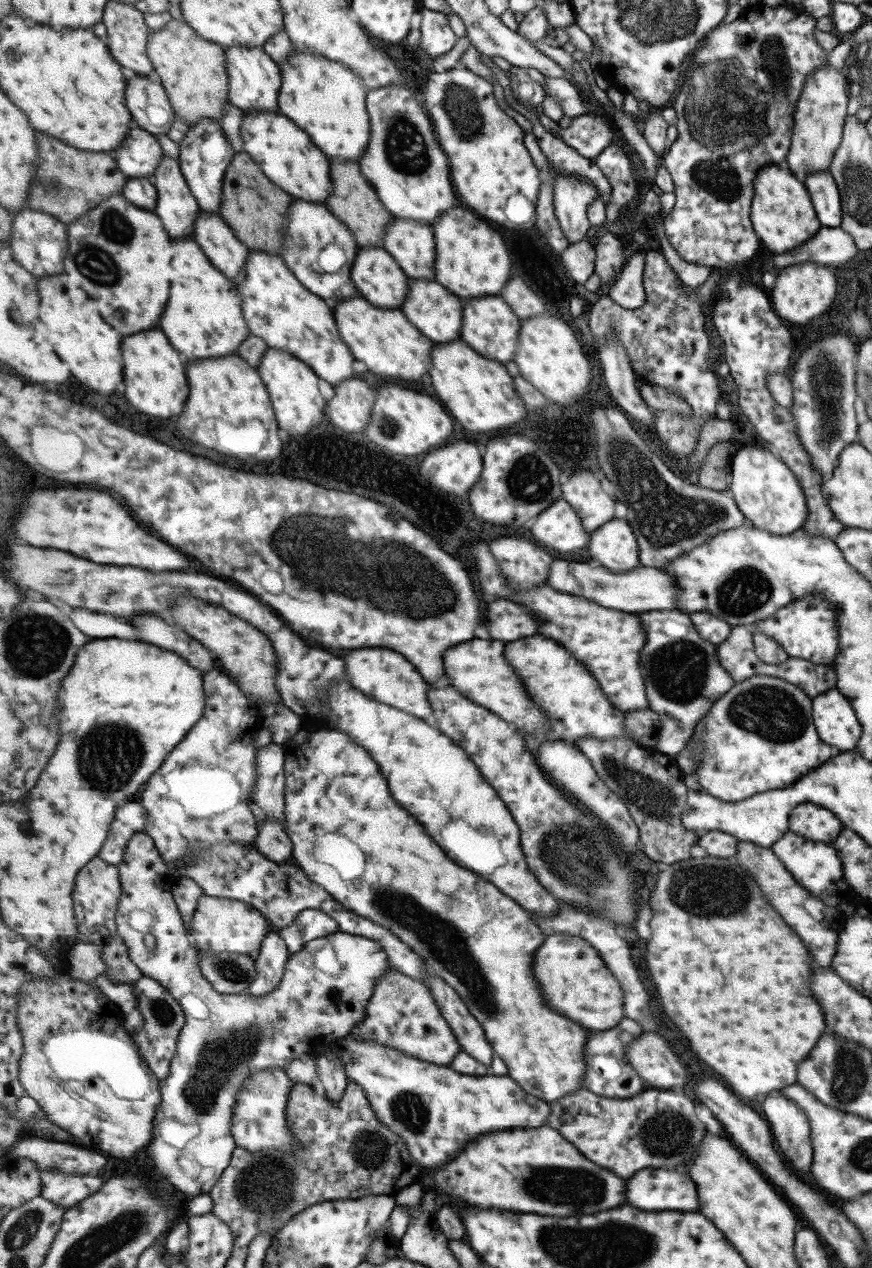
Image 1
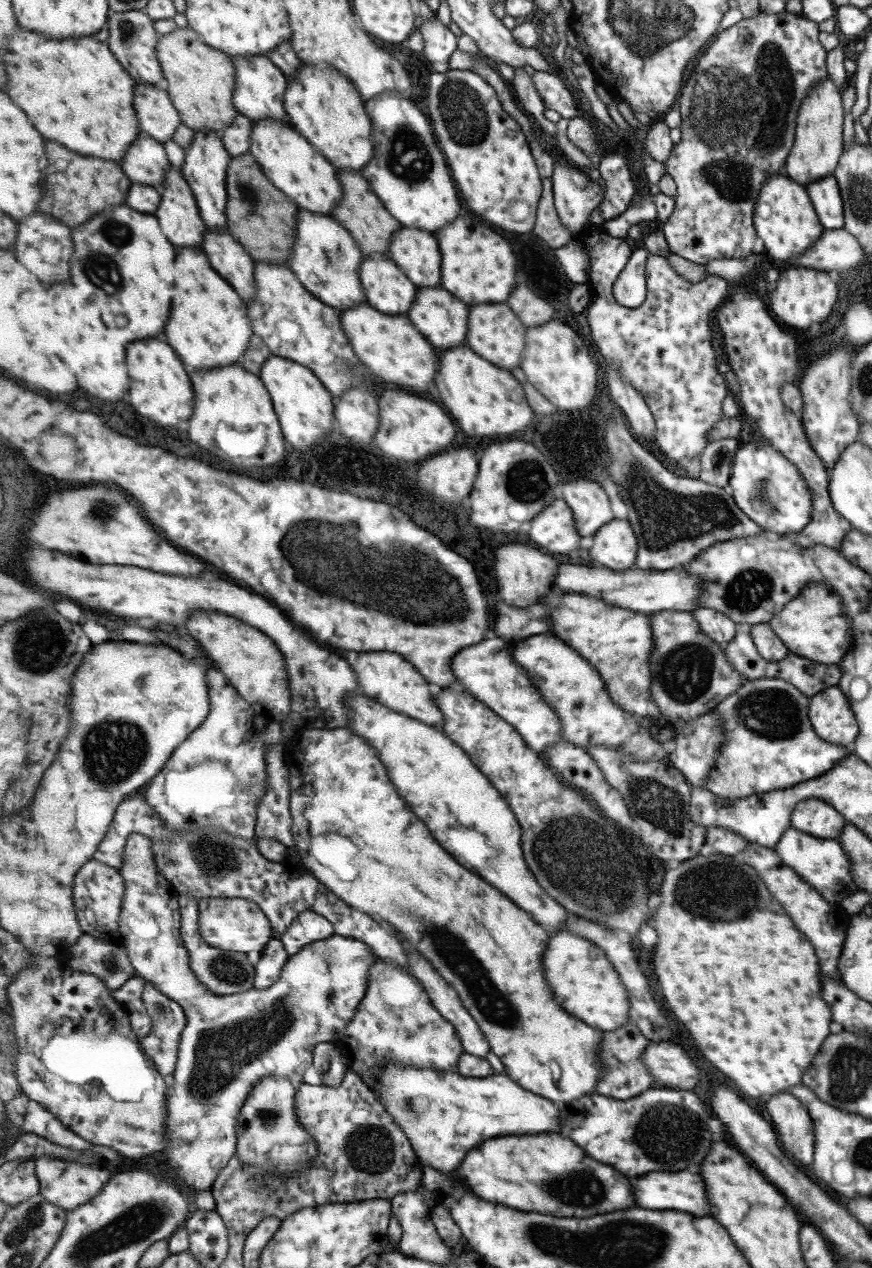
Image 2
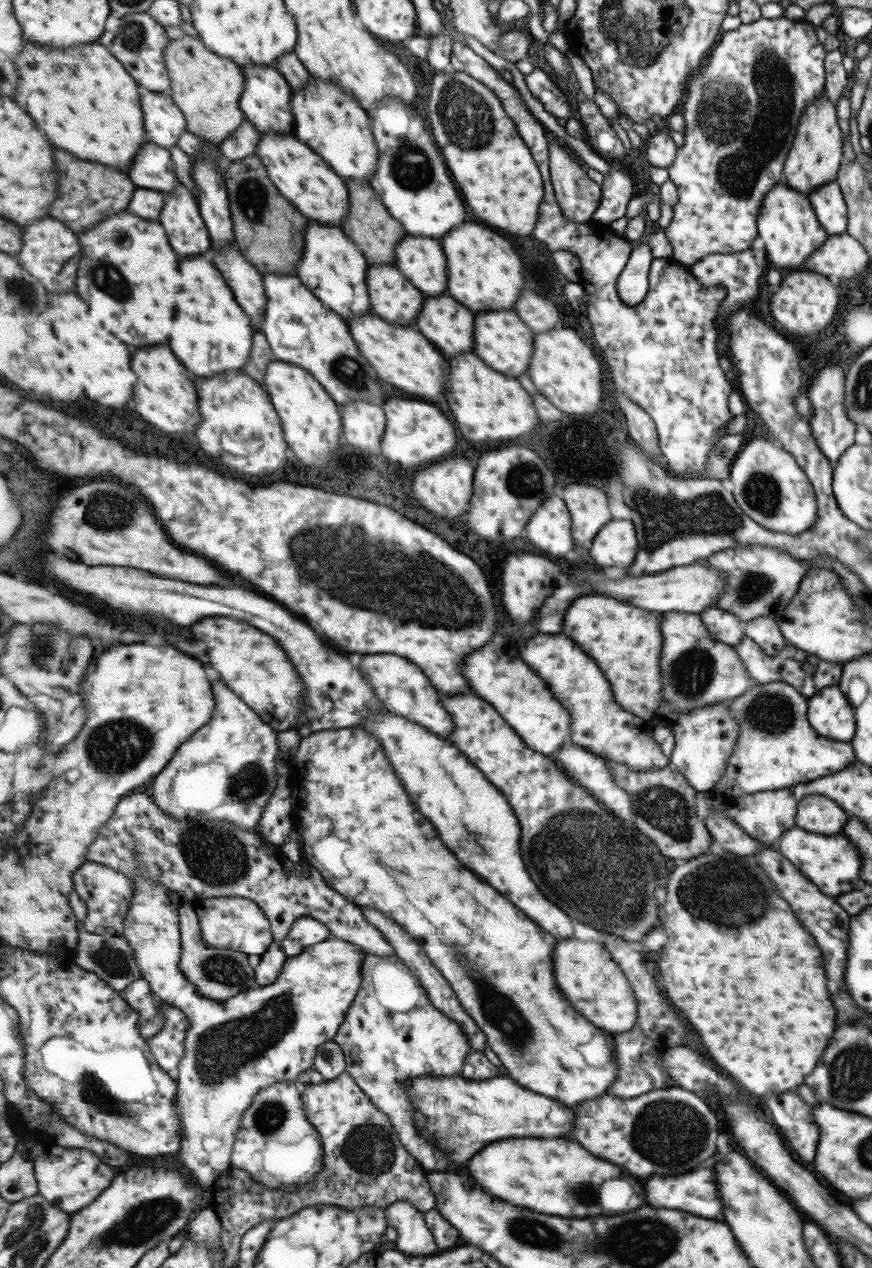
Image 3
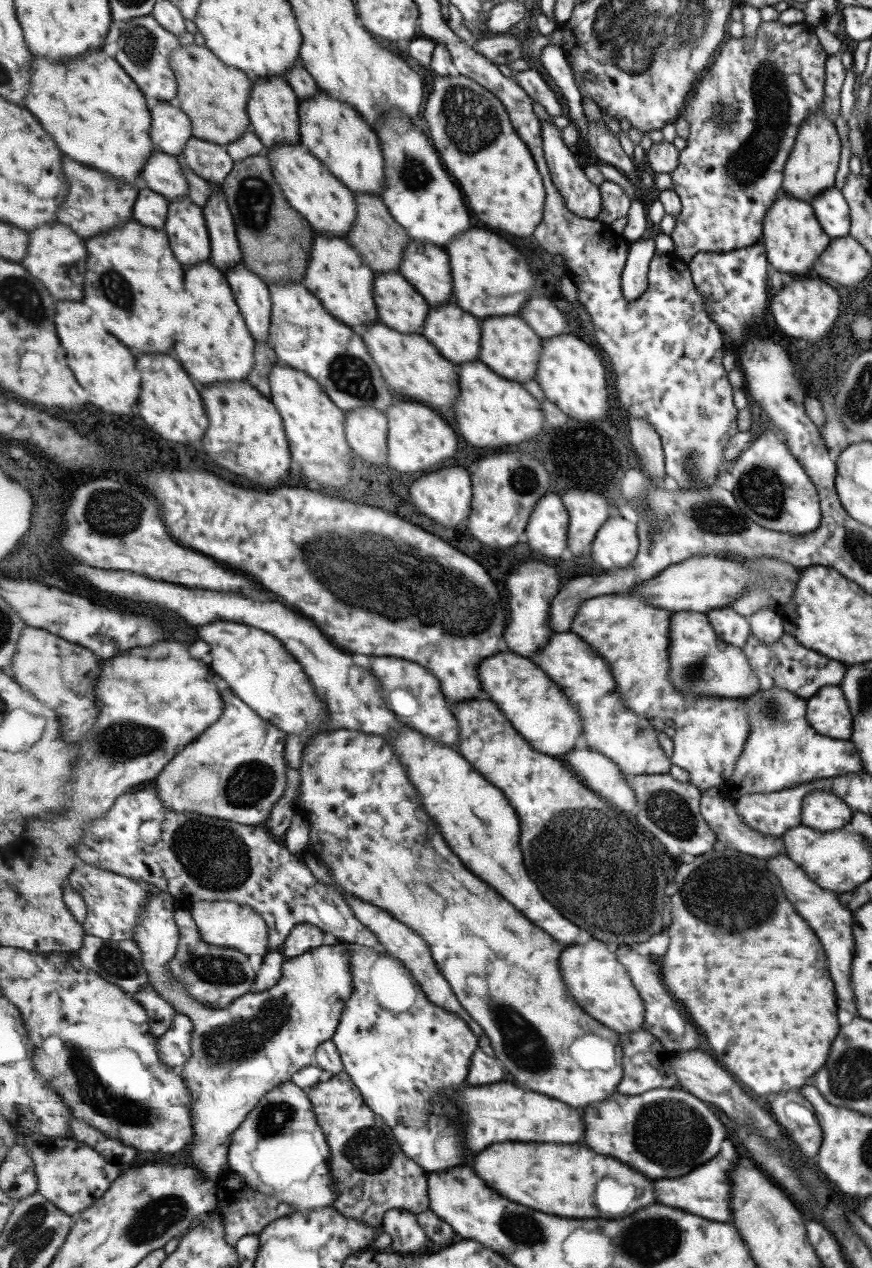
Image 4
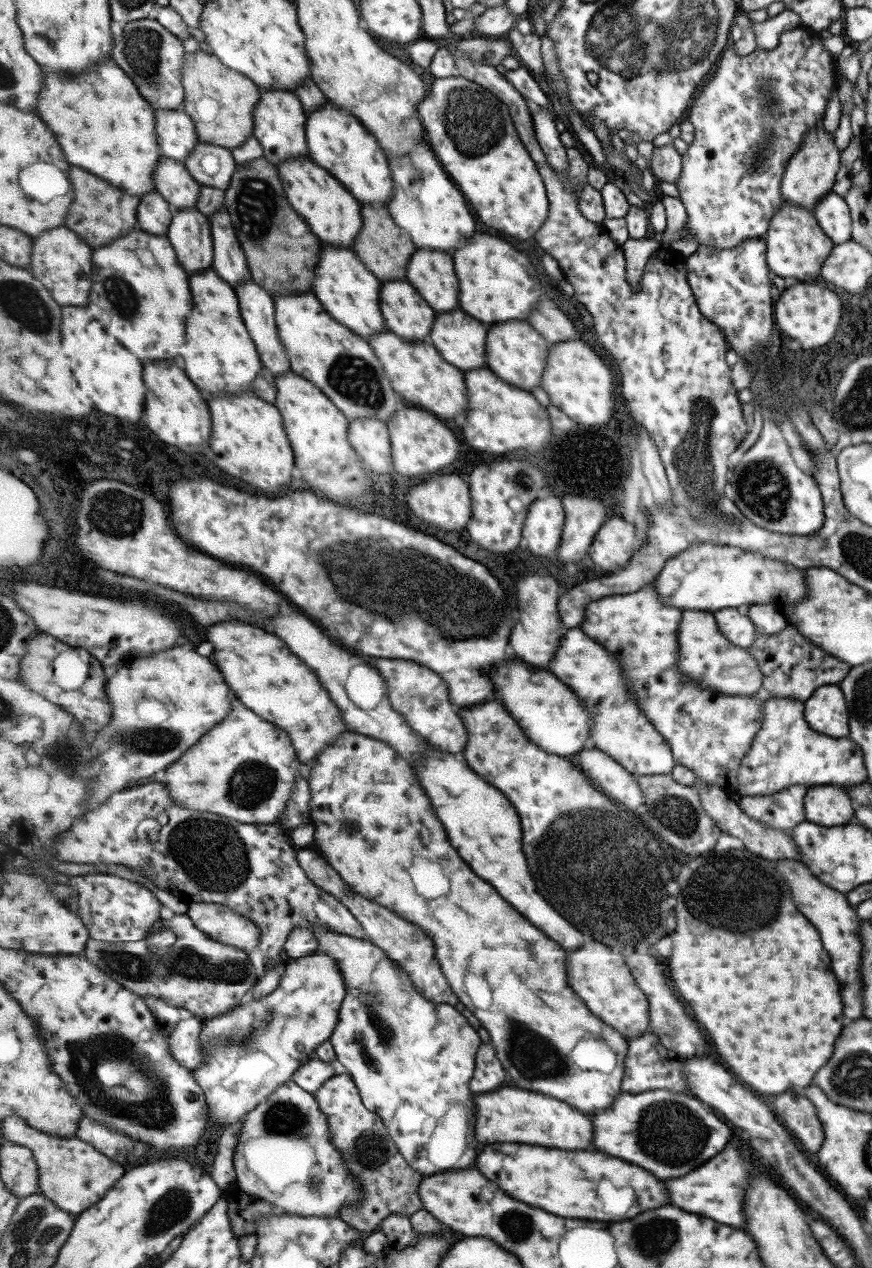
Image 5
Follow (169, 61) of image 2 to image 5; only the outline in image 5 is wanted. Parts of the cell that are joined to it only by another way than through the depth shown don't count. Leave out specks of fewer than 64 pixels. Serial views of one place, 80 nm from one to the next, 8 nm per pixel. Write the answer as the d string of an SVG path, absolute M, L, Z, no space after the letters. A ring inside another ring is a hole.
M203 50L186 53L183 83L184 110L192 116L203 143L234 149L255 134L254 112L260 101L259 87L245 74L228 68L216 54Z

